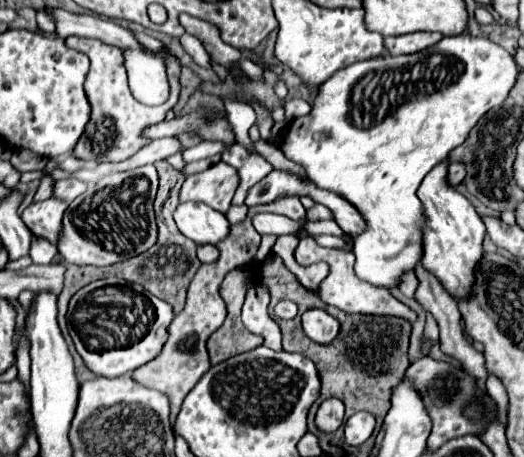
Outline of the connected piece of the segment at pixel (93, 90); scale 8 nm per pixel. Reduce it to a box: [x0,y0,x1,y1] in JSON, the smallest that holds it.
[65,36,181,160]

